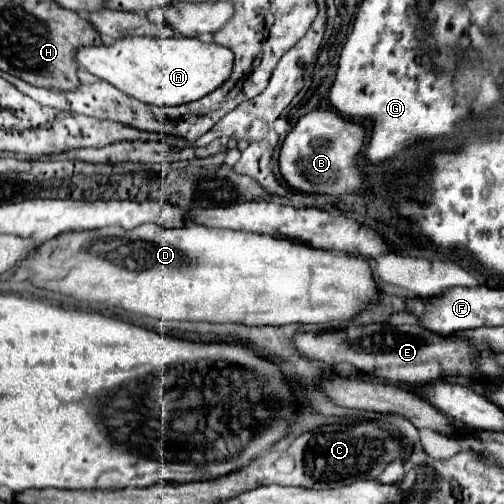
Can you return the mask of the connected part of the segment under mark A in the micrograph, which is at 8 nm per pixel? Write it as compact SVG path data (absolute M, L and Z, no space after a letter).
M132 36L114 40L112 44L80 46L74 54L74 60L90 74L110 82L140 102L156 106L178 106L194 102L226 82L232 72L234 54L220 44L202 42L198 38Z

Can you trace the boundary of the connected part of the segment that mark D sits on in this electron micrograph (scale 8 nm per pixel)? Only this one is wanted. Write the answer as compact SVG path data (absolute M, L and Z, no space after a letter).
M142 224L134 230L100 228L92 232L68 232L44 242L34 256L20 264L20 268L34 272L30 282L38 288L68 294L78 300L114 304L160 320L240 322L246 326L330 324L366 312L380 296L380 288L372 278L372 268L366 258L310 248L264 234L218 230L196 224L186 228Z

